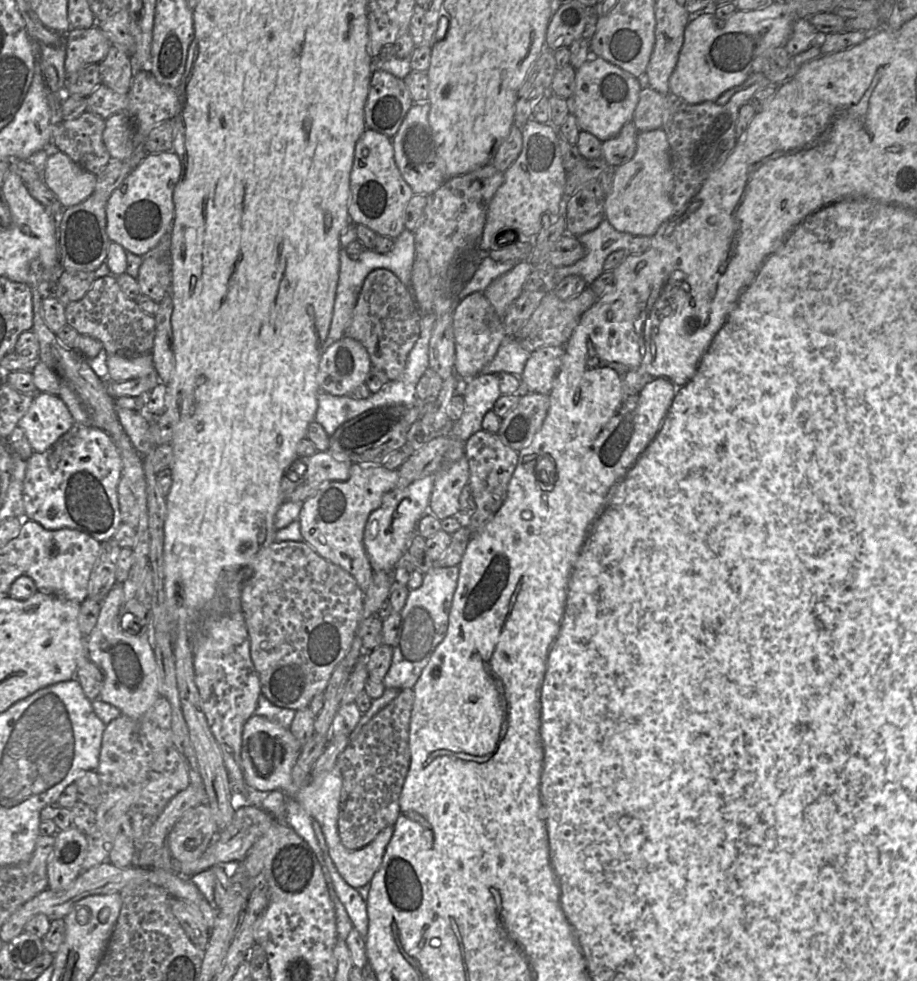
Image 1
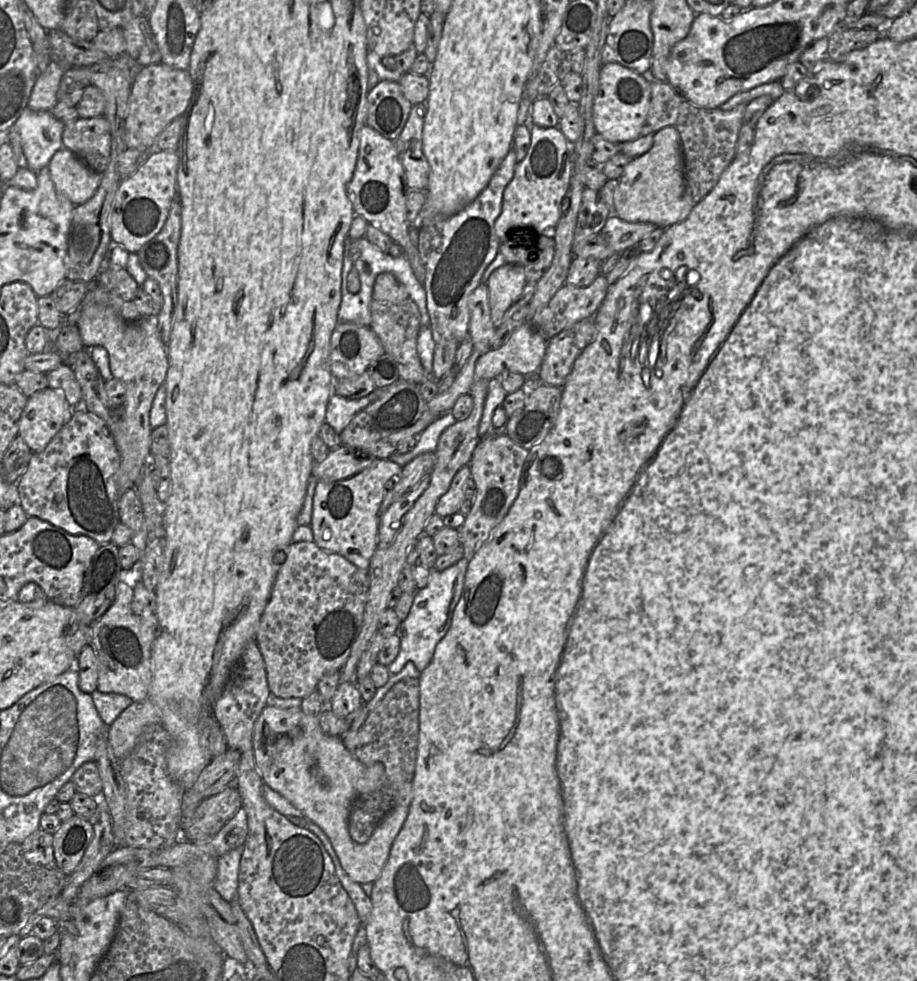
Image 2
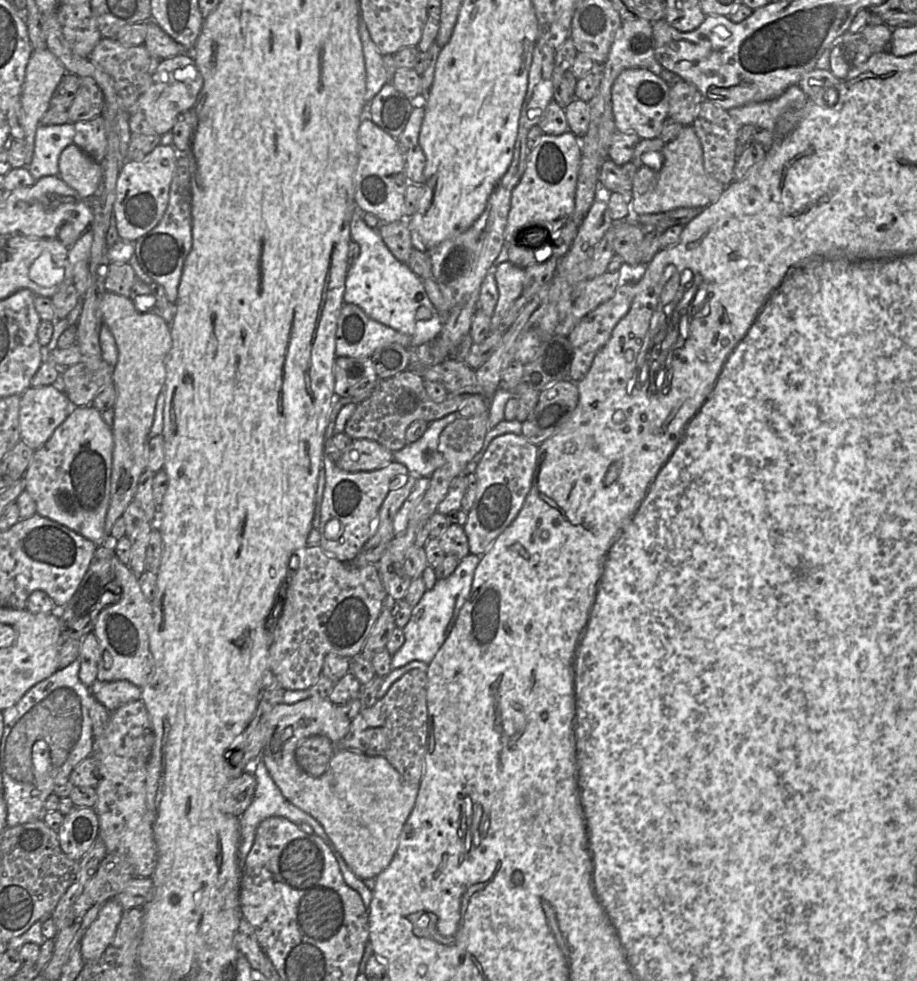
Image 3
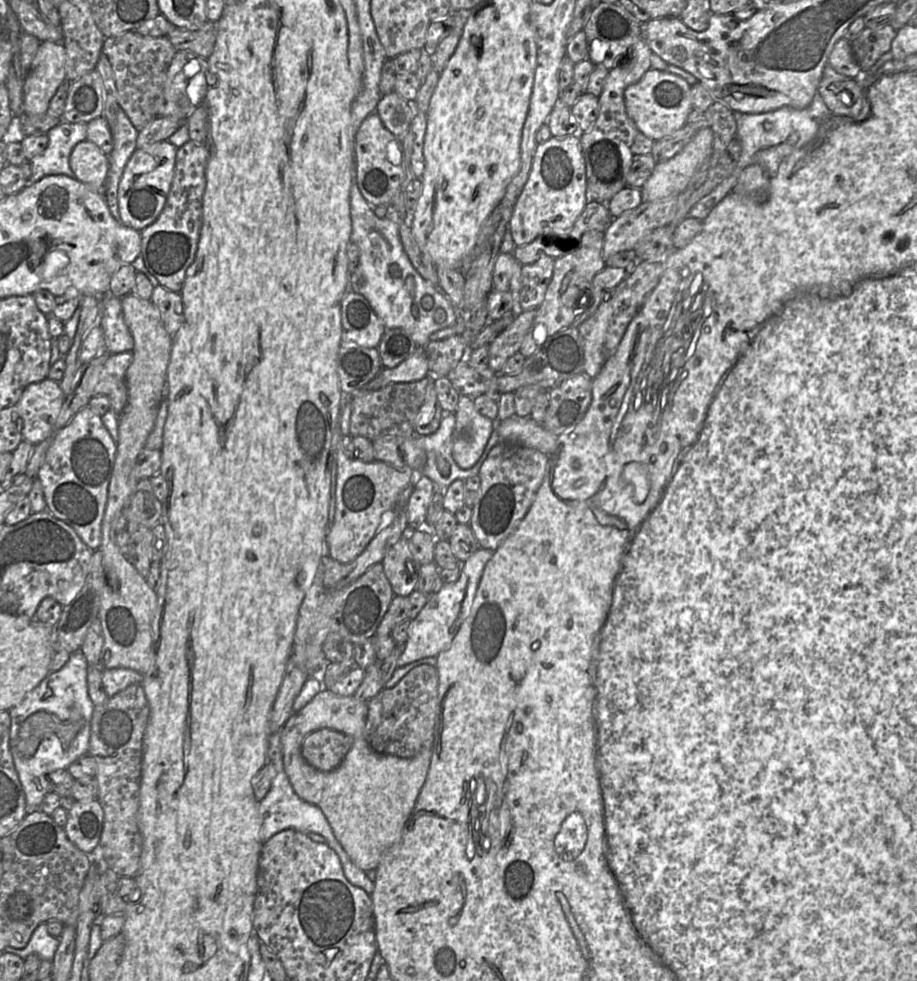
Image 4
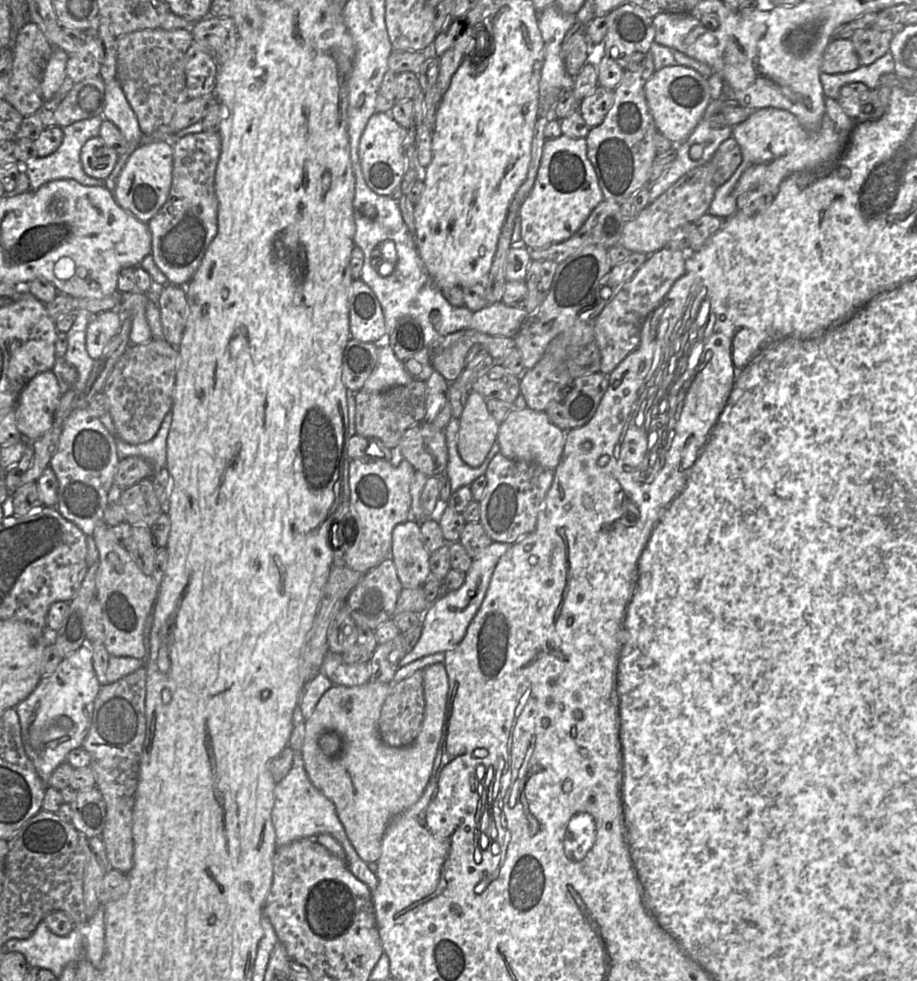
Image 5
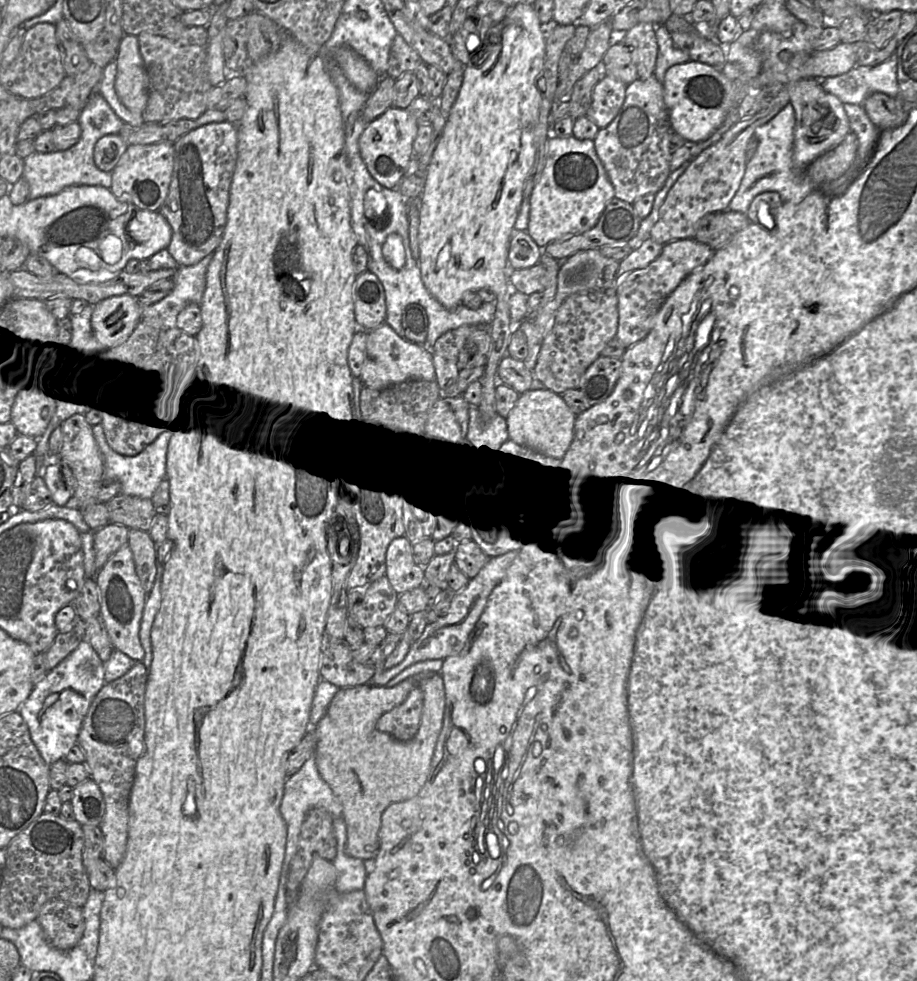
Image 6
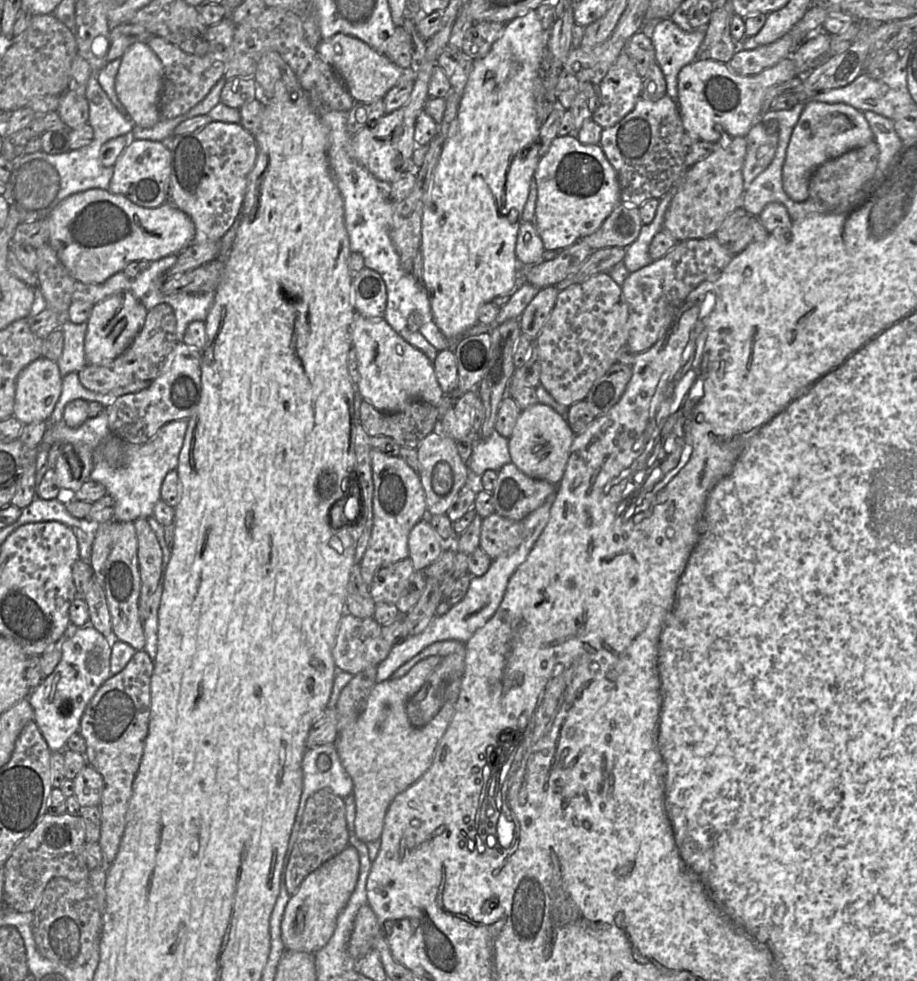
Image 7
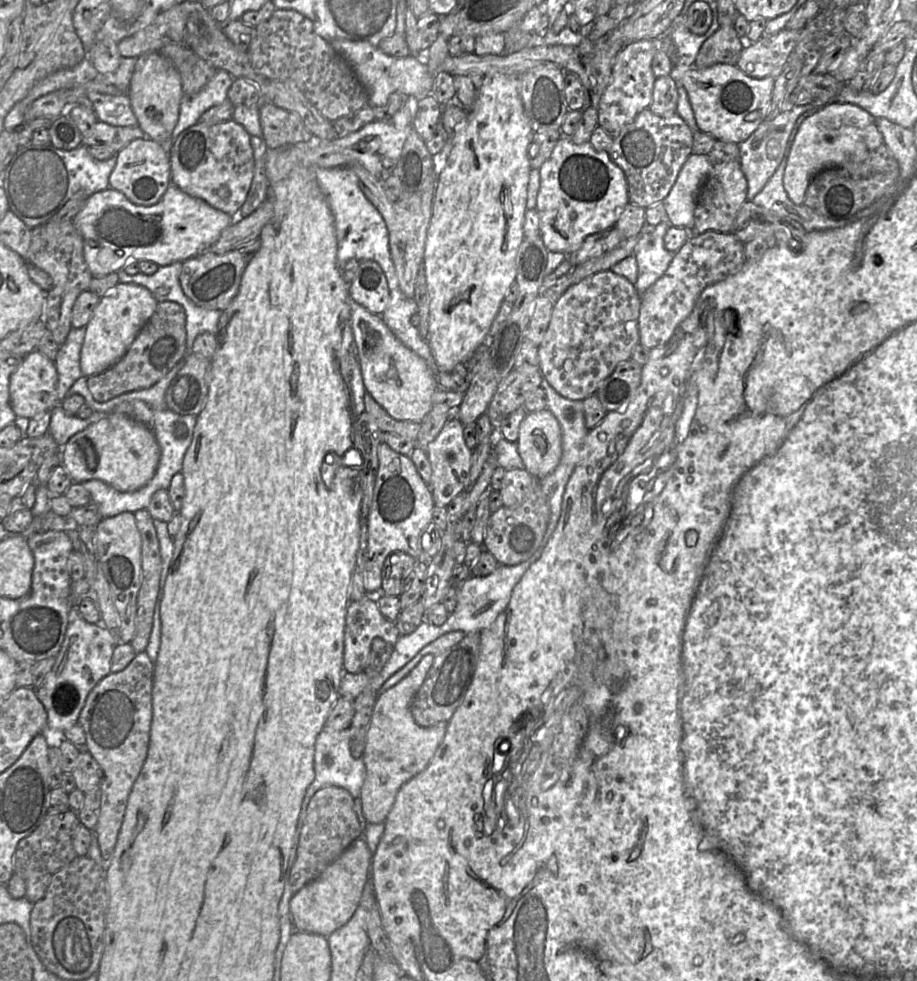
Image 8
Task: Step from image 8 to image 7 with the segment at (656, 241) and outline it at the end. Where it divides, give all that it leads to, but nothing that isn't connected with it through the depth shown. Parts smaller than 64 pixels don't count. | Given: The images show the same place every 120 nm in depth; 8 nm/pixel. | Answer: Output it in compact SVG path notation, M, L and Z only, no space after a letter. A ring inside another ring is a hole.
M675 184L659 199L659 204L652 222L649 224L642 224L638 237L626 248L623 263L630 273L652 262L649 255L649 246L653 237L662 230L664 214L674 190Z

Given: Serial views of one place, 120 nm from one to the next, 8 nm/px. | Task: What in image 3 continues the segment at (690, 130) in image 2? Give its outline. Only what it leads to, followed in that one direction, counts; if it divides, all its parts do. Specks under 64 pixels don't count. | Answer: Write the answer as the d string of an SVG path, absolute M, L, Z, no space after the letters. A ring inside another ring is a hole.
M703 101L691 125L700 140L703 150L703 164L706 172L728 186L733 182L736 164L736 146L740 126L728 111L708 101Z

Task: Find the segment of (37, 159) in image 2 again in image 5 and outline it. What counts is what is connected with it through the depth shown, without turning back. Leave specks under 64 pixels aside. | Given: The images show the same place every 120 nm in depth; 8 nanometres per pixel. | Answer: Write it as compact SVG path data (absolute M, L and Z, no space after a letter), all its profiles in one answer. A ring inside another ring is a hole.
M95 116L61 127L63 129L63 140L55 152L46 157L29 159L26 163L21 164L21 168L27 173L29 178L29 191L36 192L42 185L62 179L72 179L85 186L105 186L105 180L92 178L84 172L80 160L80 152L83 145L89 139L99 136L103 120L103 116Z

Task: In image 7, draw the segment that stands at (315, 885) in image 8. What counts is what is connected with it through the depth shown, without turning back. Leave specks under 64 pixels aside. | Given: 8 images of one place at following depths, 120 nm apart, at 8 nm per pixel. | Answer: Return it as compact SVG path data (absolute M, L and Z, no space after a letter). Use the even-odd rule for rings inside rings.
M348 845L341 853L329 859L306 876L296 893L290 896L284 910L281 921L281 938L285 950L315 954L328 943L335 931L337 917L346 906L356 887L359 870L360 861L357 849Z

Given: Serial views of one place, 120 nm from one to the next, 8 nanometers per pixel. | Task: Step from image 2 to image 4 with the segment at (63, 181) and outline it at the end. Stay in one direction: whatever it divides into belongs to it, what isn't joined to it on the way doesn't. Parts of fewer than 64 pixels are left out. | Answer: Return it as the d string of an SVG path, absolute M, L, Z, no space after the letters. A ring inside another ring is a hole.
M89 140L79 142L72 150L69 164L75 178L90 188L102 191L110 168L109 156Z

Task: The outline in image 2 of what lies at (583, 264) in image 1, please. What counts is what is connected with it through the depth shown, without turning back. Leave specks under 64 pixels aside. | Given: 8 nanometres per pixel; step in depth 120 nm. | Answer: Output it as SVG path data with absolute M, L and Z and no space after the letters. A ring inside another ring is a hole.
M609 215L600 233L604 235L613 253L622 253L631 248L659 227L653 223L626 222L616 215Z

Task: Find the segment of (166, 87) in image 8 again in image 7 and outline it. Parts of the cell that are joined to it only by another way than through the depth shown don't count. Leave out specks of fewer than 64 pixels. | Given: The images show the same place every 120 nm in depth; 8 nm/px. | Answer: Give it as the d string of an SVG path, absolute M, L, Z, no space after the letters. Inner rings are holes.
M145 43L131 45L121 57L115 80L115 91L134 126L152 128L160 120L159 103L163 88L164 69L158 56Z

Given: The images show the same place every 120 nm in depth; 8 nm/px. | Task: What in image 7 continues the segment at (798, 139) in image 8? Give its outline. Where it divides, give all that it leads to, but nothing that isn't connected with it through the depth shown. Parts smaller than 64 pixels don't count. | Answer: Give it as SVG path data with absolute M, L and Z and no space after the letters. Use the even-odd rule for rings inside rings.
M806 101L786 149L782 167L784 192L795 202L806 200L809 197L808 181L815 168L871 141L873 133L863 112L845 103Z

